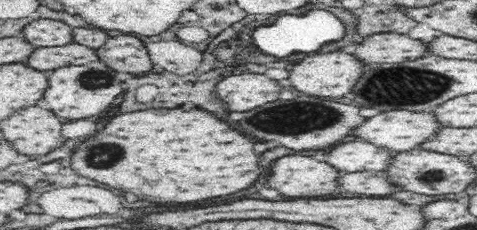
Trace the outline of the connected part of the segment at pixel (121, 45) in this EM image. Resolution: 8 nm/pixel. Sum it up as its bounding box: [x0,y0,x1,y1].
[97,35,153,74]

